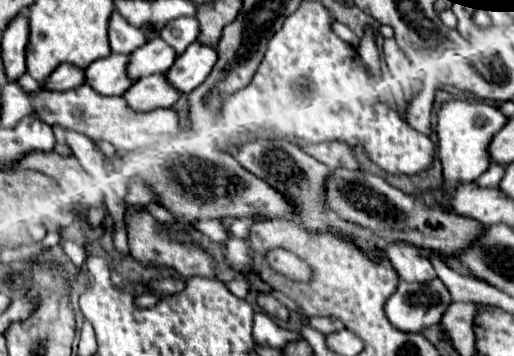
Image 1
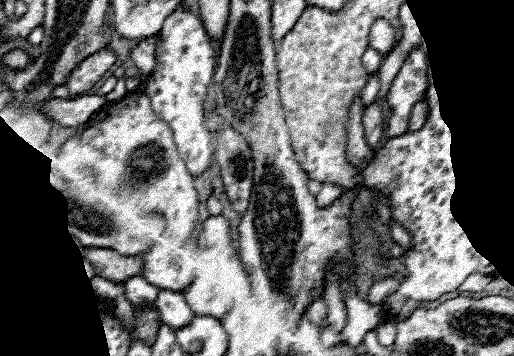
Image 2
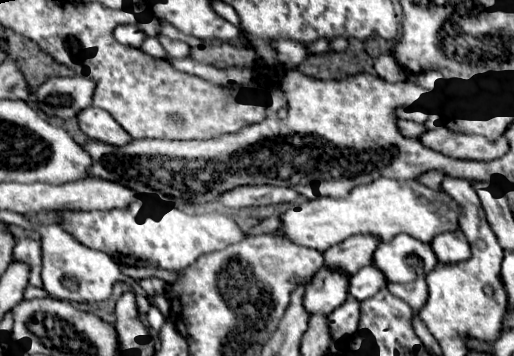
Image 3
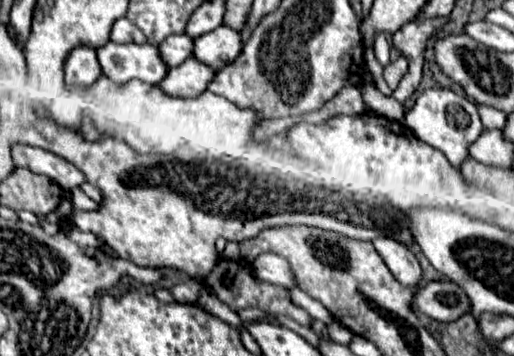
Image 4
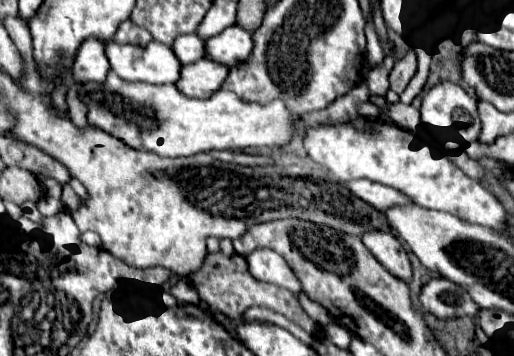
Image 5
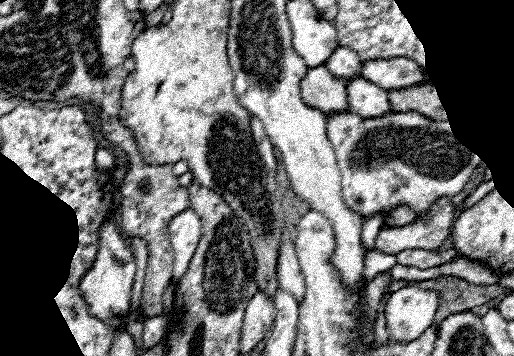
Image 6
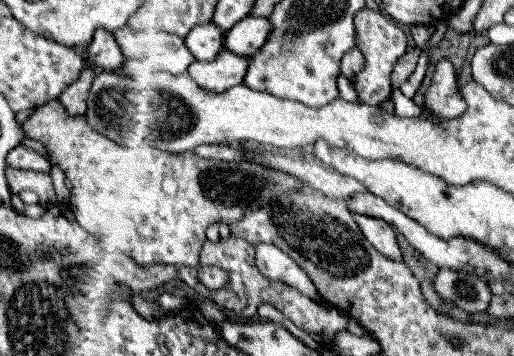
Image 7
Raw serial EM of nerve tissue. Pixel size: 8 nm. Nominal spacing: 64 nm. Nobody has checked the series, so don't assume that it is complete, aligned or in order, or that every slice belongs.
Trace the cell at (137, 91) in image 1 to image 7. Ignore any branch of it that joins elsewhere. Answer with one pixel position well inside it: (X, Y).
(229, 70)

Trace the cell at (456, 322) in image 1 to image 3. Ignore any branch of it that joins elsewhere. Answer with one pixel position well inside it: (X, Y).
(5, 81)

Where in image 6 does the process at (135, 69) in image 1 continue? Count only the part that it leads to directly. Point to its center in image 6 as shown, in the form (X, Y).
(344, 64)

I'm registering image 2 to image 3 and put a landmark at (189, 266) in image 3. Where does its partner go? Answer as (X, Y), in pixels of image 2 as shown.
(157, 117)

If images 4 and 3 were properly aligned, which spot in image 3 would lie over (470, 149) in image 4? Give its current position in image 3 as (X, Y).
(50, 254)

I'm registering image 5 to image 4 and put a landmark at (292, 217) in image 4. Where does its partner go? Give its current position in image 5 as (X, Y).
(286, 216)

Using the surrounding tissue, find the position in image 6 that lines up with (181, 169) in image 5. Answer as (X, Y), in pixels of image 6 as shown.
(229, 107)

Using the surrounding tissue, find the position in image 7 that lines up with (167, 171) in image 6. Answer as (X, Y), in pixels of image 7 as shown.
(210, 249)

